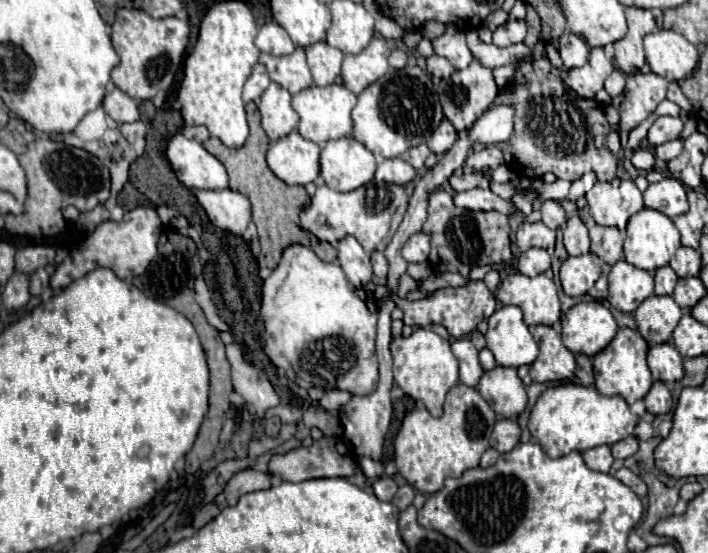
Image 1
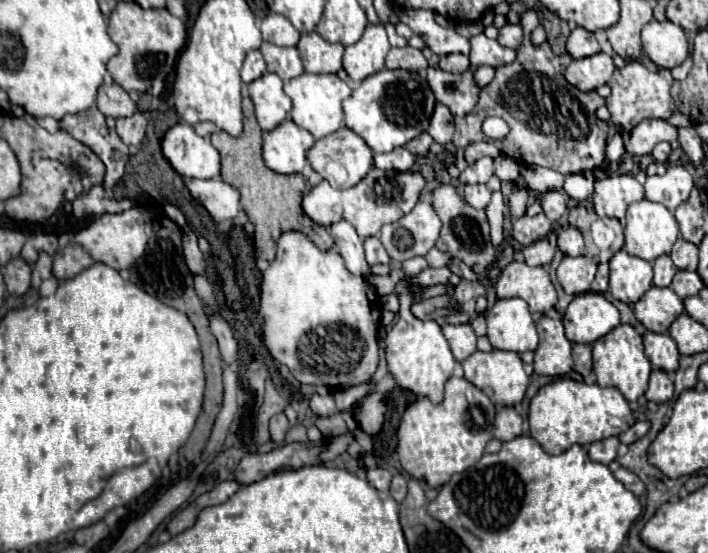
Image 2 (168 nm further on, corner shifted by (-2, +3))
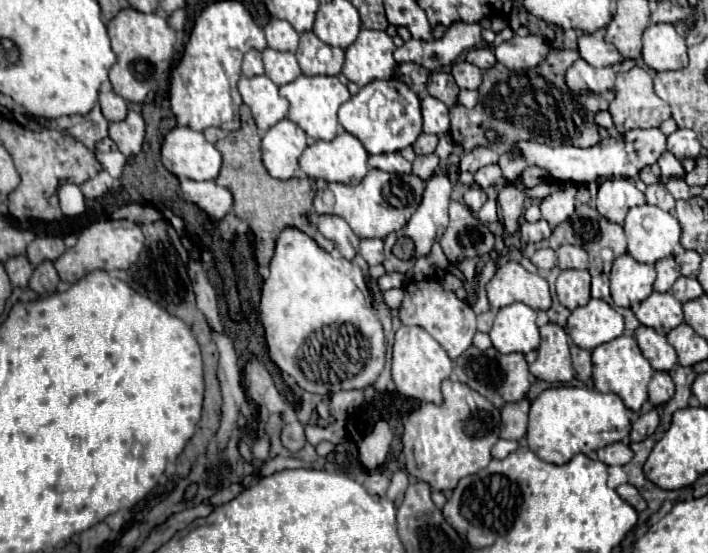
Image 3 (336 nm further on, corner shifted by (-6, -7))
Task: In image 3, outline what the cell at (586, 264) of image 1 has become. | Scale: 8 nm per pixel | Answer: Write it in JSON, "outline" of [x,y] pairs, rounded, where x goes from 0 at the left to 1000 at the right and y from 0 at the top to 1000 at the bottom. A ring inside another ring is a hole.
{"outline":[[[799,486],[785,505],[788,544],[805,562],[833,544],[833,494],[816,486]]]}

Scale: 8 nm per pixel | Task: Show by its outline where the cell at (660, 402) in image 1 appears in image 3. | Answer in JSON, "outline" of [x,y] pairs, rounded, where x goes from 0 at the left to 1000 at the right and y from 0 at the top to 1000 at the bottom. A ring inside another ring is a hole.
{"outline":[[[927,671],[915,693],[915,711],[918,711],[918,729],[924,736],[946,725],[952,714],[952,689],[949,689],[946,675]]]}

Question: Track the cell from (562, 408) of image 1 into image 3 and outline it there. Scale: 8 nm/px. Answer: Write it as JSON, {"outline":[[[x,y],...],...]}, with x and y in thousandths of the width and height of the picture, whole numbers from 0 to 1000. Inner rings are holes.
{"outline":[[[777,700],[766,707],[749,729],[746,758],[746,812],[754,816],[766,834],[794,841],[802,837],[811,823],[833,823],[847,808],[873,801],[890,787],[890,758],[879,722],[867,711],[847,711],[828,700]]]}

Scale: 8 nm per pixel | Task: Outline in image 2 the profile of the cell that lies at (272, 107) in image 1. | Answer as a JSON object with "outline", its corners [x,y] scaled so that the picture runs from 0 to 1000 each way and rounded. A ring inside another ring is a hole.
{"outline":[[[376,132],[350,154],[370,237],[384,237],[410,212],[412,183],[401,168],[398,154],[401,150],[390,132]]]}

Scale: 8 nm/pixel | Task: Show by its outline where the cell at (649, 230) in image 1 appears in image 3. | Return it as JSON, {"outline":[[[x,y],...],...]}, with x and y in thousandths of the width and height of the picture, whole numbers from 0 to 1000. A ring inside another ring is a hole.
{"outline":[[[924,371],[893,374],[881,400],[887,458],[912,479],[946,465],[960,439],[958,396]]]}

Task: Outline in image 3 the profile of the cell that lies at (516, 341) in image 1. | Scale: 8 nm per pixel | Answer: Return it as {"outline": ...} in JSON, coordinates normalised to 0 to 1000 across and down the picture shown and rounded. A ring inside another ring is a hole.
{"outline":[[[740,548],[709,555],[692,595],[692,613],[706,638],[746,638],[760,631],[763,606],[757,562]]]}

